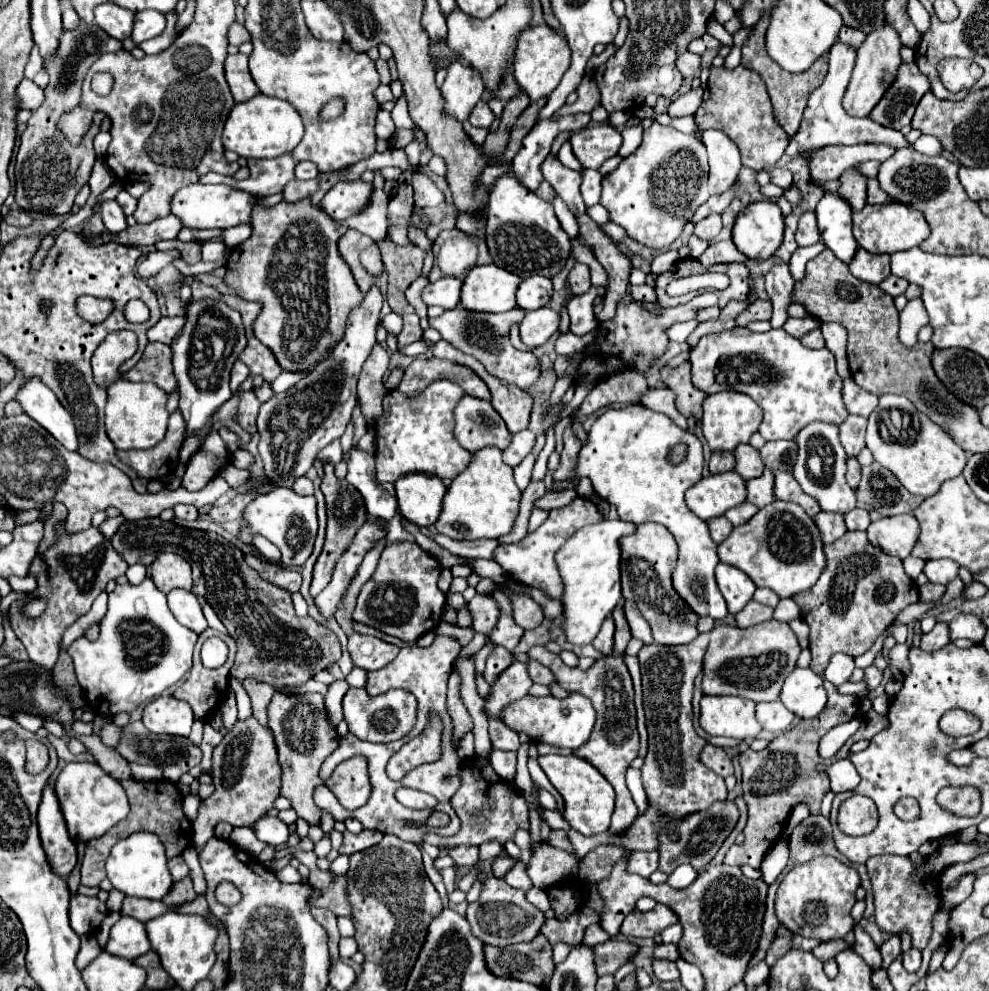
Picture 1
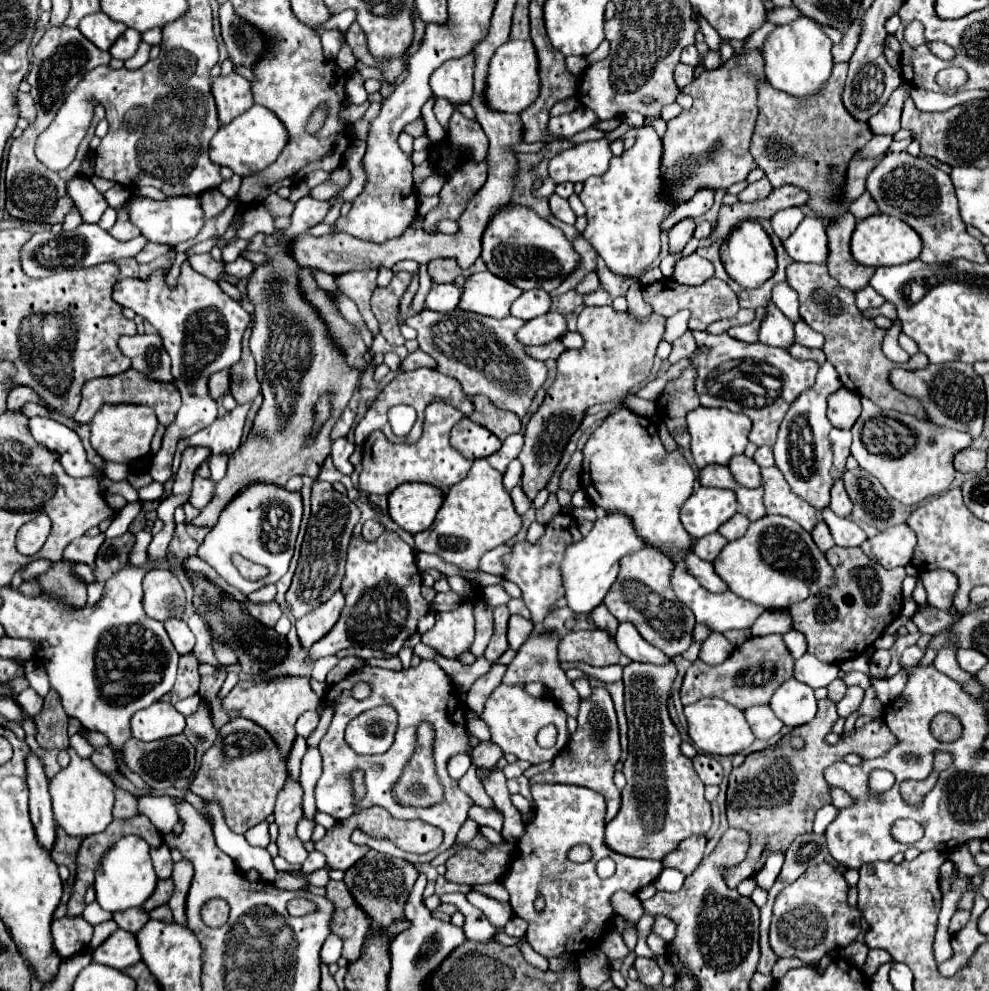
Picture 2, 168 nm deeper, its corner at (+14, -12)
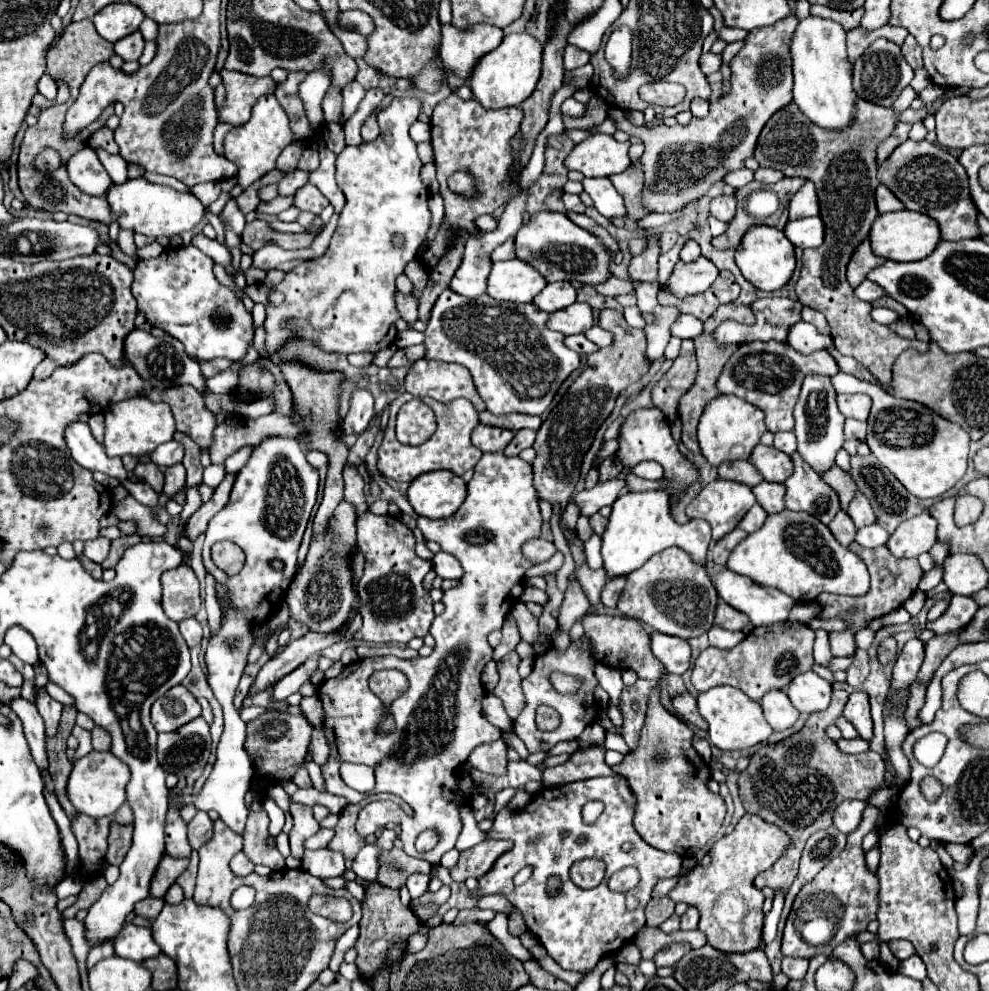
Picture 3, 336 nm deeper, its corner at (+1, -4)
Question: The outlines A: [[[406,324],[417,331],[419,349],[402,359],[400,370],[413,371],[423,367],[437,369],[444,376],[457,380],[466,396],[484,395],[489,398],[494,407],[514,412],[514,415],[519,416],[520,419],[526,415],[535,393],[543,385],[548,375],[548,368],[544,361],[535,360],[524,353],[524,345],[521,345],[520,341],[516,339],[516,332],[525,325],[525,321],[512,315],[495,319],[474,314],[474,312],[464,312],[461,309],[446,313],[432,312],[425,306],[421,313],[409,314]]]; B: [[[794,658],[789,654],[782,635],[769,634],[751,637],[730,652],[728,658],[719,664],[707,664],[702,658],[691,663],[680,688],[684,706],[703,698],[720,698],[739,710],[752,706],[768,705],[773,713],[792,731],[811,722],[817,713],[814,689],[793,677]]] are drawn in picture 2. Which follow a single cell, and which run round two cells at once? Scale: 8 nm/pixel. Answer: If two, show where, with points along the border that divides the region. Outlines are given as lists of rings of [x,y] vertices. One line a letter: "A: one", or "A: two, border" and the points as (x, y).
A: two, border (419, 349), (434, 359), (436, 368)
B: two, border (792, 677), (787, 679), (772, 694), (768, 704)

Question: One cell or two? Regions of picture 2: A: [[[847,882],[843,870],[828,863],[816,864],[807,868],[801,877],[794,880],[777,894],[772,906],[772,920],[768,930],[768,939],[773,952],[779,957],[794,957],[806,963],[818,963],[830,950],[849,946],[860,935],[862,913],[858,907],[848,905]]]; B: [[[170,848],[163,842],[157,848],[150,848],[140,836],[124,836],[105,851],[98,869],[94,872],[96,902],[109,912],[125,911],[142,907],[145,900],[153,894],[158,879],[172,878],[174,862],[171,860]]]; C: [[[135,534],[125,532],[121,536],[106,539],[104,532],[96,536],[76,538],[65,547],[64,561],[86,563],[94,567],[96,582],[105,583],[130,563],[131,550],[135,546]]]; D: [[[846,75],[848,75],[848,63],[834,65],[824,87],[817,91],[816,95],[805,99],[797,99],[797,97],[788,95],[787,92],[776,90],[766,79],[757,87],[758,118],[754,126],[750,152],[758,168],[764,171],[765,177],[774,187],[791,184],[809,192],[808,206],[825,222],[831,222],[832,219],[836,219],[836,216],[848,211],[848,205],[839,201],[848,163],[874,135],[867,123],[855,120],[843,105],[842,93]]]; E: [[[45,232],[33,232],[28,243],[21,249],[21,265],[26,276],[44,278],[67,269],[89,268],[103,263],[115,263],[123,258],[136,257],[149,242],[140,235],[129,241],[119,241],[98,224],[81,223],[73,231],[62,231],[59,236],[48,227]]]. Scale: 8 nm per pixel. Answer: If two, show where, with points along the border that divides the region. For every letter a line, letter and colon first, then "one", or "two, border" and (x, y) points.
A: one
B: two, border (150, 848), (151, 865), (158, 878)
C: two, border (106, 539), (96, 551), (94, 566)
D: one
E: one

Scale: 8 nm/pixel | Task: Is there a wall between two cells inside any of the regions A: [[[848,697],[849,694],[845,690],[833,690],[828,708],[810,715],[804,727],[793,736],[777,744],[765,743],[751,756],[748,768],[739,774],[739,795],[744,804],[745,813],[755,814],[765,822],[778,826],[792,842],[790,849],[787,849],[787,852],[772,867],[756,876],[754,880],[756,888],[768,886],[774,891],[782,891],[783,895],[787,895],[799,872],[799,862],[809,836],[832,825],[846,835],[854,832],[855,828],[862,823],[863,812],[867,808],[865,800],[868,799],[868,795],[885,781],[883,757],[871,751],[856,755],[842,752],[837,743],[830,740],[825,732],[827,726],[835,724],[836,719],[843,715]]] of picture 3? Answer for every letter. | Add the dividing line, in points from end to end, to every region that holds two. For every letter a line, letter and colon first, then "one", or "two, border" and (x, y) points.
A: two, border (864, 801), (854, 798), (842, 801), (833, 810), (833, 824)

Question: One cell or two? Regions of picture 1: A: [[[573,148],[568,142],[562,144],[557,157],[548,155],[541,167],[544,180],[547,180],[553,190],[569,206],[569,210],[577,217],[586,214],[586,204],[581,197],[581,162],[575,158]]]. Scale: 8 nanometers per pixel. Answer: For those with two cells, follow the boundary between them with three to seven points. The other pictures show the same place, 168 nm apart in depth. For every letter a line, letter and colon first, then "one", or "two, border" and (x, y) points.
A: two, border (555, 158), (567, 167), (579, 173)

